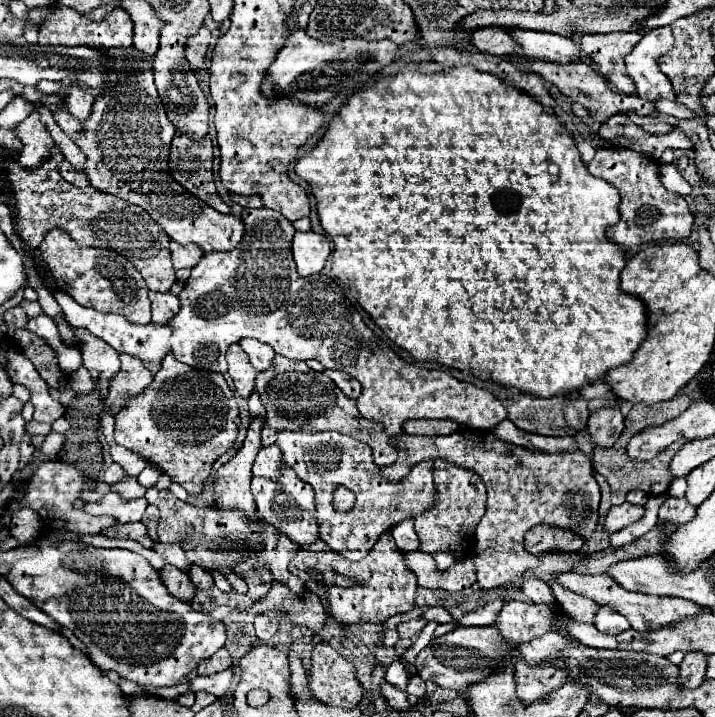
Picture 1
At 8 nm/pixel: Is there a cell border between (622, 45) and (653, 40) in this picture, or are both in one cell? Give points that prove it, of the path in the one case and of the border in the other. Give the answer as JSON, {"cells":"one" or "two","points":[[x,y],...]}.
{"cells":"two","points":[[636,94],[636,84],[631,75],[627,74],[625,58],[641,41],[644,31]]}

